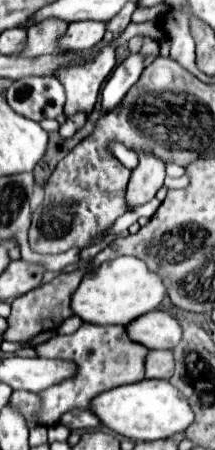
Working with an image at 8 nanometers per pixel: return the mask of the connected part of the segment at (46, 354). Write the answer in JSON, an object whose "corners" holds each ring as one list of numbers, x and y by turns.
{"corners":[[81,324,81,328,75,334,69,336,53,336,51,340,35,346,37,356,41,358,55,358,55,360,69,360,75,362,77,370,71,378,45,388,39,392,41,398,41,408,33,414,33,420,43,426,55,426,59,424,59,418,75,408,81,410,91,410,91,400,99,396,105,390,123,386,123,384,133,384,145,378,145,356,147,348,129,340,127,328,117,324,117,326,97,326,97,324]]}

